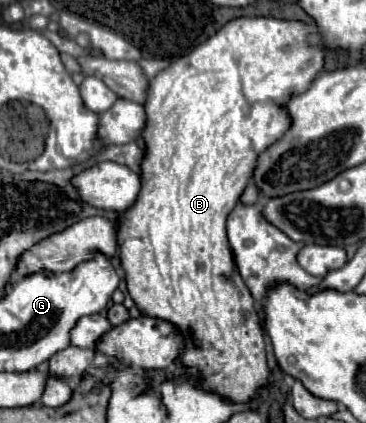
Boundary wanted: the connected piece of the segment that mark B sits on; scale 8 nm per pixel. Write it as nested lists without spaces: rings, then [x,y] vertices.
[[[243,16],[243,18],[235,18],[235,20],[227,22],[215,36],[211,36],[209,40],[199,44],[191,54],[175,58],[165,70],[161,70],[155,78],[151,78],[149,86],[147,86],[147,94],[145,94],[145,102],[143,102],[147,122],[145,122],[145,128],[141,134],[141,138],[145,140],[145,152],[143,152],[143,160],[139,166],[141,168],[141,190],[139,190],[135,204],[119,216],[119,220],[121,220],[121,226],[117,230],[119,246],[121,246],[119,262],[121,262],[121,268],[125,270],[125,282],[127,282],[129,296],[133,298],[139,312],[145,316],[161,318],[165,322],[175,324],[179,328],[179,332],[187,338],[185,354],[177,362],[187,368],[195,366],[197,370],[201,370],[201,376],[209,380],[209,386],[213,386],[213,392],[217,392],[221,398],[225,398],[231,404],[247,404],[249,400],[255,400],[259,396],[259,390],[269,386],[271,374],[269,374],[267,358],[265,358],[265,340],[263,340],[263,328],[259,322],[259,312],[255,308],[255,300],[253,300],[249,288],[245,286],[245,282],[233,262],[233,252],[229,248],[227,234],[225,234],[225,220],[227,220],[229,212],[237,206],[237,200],[253,174],[253,166],[257,164],[257,154],[261,150],[269,148],[289,128],[289,116],[285,114],[285,110],[281,110],[281,106],[289,100],[289,96],[301,94],[309,88],[309,82],[323,68],[323,56],[325,56],[325,52],[321,48],[321,38],[313,26],[305,26],[305,24],[299,24],[293,20]]]

